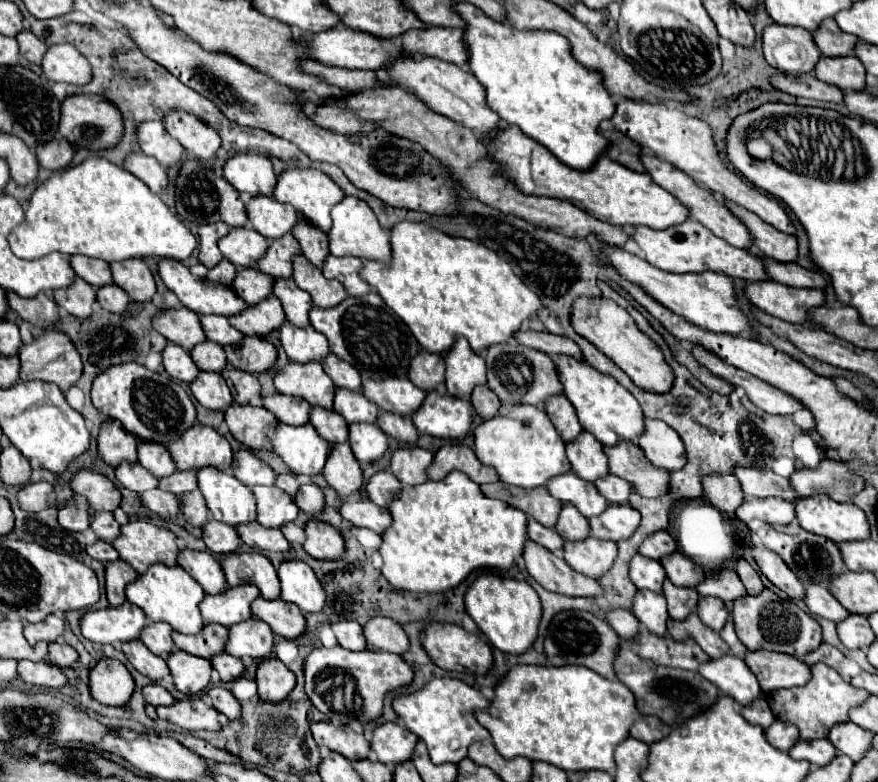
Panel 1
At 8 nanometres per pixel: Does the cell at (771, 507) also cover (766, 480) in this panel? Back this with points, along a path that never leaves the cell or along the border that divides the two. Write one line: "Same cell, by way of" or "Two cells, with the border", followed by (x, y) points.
Two cells, with the border (745, 497), (759, 499), (776, 497), (779, 499), (788, 500), (788, 502), (795, 503)

